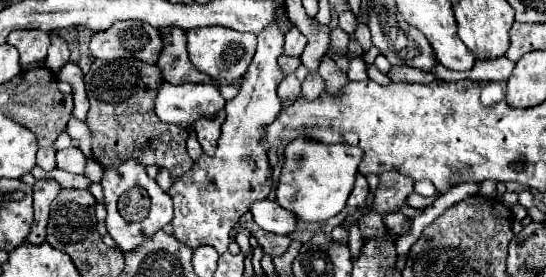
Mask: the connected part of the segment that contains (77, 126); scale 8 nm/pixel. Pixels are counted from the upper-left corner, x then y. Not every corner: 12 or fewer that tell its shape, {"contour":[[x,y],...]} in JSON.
{"contour":[[74,119],[66,131],[90,159],[92,135],[84,121]]}

